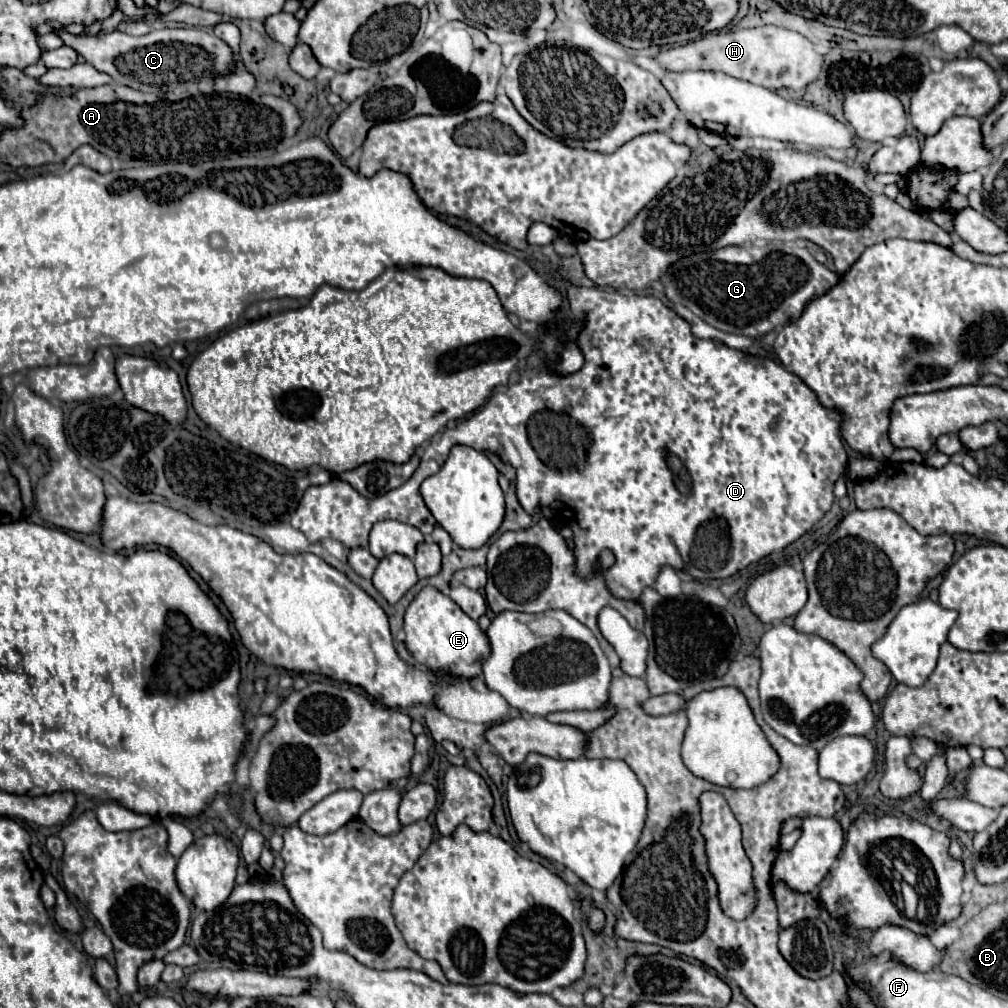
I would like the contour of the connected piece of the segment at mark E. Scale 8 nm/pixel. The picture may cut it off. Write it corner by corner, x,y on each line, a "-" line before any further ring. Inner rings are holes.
424,587
414,601
408,605
404,615
406,647
416,659
416,663
432,669
444,671
454,677
472,679
482,673
482,661
490,655
490,643
486,633
470,619
448,595
434,587

